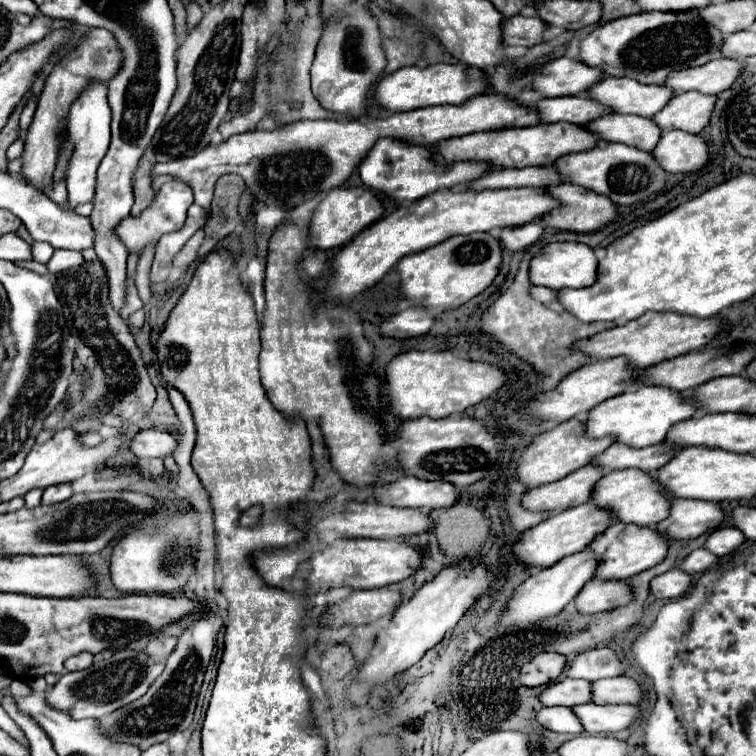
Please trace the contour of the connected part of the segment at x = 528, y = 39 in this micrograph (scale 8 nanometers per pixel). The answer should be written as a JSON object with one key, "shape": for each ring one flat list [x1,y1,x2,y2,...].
{"shape":[[522,14,512,16,510,20,506,18,502,22,502,38,504,44,508,46,524,46,524,48,532,48,544,40,544,32,548,28,546,22,542,22,542,18,526,18]]}

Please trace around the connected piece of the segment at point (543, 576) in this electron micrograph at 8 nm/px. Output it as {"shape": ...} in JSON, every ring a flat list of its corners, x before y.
{"shape":[[582,550,578,554,570,554,562,560,558,560,554,566,534,570,532,576,520,584,504,612,504,624,524,624,524,622,538,622,542,618,558,614,576,594,584,588,586,582,590,582,596,576,596,556,592,550]]}

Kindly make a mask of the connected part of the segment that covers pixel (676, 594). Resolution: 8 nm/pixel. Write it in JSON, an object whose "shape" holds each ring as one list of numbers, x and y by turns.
{"shape":[[672,568,660,576,656,576,650,582,650,592,660,600,680,598,684,596,692,586,692,576,680,568]]}

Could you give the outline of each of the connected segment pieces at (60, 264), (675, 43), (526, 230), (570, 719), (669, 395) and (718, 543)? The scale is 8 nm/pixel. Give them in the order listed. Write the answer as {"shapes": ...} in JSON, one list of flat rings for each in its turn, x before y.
{"shapes":[[[56,250,54,256,50,258,48,262,48,270,50,272,64,272,64,270,70,270,70,268,76,268,84,262,82,254,80,252,70,252,70,250]],[[640,12,624,18,616,18,598,26,580,42,580,60,588,66,600,66,606,76,626,76,642,84,664,84,670,72,678,72,690,66,702,66,710,60,722,58,724,34,712,24,704,22,696,12]],[[538,222,524,224,522,228,504,228,502,230,502,244,512,252,526,250,528,246,538,242,542,232,544,232,544,226]],[[542,708,536,718,544,728,554,732,566,732,566,734,584,732,584,726,570,708]],[[640,386,636,390,604,400,602,404,598,404,598,408,590,410,586,416,586,424,588,424,586,430,588,430,588,436,594,436,594,438,614,434,618,442,644,448,650,444,664,442,674,424,682,420,690,420,700,414,704,414,704,410,696,406,696,402,684,392,678,392,666,386]],[[724,526,724,528,714,530,708,536,704,548,710,550,712,554,716,554,716,556,726,556,726,554,734,552,742,542,744,542,744,534,738,528]]]}

